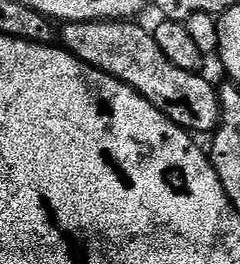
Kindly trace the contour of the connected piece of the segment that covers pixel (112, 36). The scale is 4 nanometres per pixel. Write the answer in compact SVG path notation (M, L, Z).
M113 20L111 22L66 22L63 23L58 38L61 38L63 49L72 54L75 58L80 58L96 70L106 72L110 76L114 76L120 82L125 82L127 86L132 86L146 100L150 100L150 104L154 104L162 111L165 116L174 124L183 126L189 132L195 132L197 135L211 135L216 127L220 125L220 96L217 87L211 86L207 82L203 73L192 71L184 71L178 68L178 64L174 64L166 56L166 52L162 52L162 48L155 42L155 36L151 29L143 30L137 23L132 20Z

